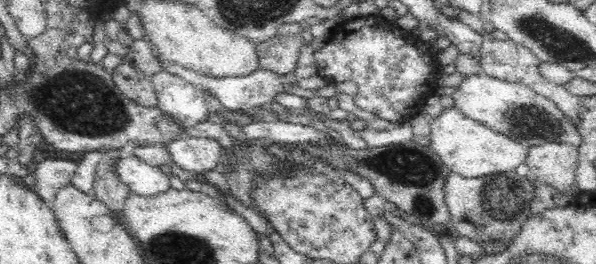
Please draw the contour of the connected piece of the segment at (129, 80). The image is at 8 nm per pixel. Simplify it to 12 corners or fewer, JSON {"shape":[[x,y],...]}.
{"shape":[[126,62],[112,75],[119,90],[141,106],[157,107],[152,75]]}

